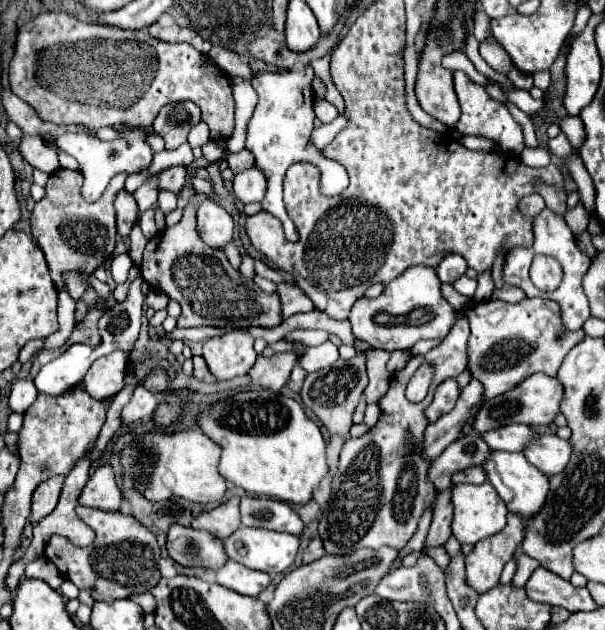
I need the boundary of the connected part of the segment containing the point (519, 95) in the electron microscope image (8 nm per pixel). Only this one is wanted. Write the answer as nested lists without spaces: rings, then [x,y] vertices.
[[[515,88],[513,92],[509,92],[507,98],[509,98],[513,104],[517,104],[525,114],[535,114],[535,112],[539,112],[539,110],[543,108],[543,100],[535,100],[535,98],[529,96],[529,92],[519,90],[519,88]]]

